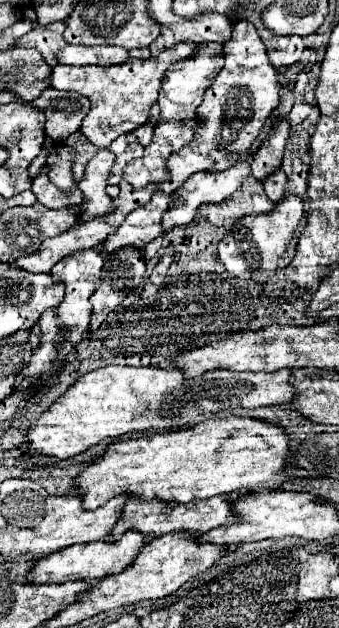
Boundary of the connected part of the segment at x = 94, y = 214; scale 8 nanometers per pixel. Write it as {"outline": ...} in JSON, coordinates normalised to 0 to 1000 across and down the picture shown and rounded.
{"outline":[[[298,239],[251,264],[251,277],[245,277],[239,290],[227,293],[227,299],[239,303],[239,309],[251,315],[239,322],[239,341],[227,344],[227,357],[268,354],[268,350],[316,350],[322,341],[339,338],[333,315],[316,312],[316,306],[310,306],[333,255],[339,255],[339,248],[322,239]]]}

